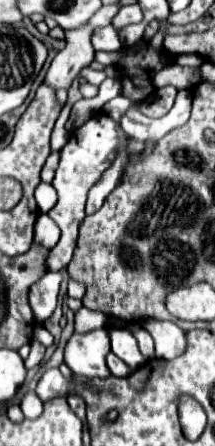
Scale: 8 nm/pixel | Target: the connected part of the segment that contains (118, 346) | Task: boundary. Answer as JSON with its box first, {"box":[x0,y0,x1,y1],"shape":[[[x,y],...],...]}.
{"box":[108,327,146,369],"shape":[[[108,327],[110,333],[110,351],[120,357],[130,369],[138,369],[146,359],[142,357],[134,335],[126,327]]]}

